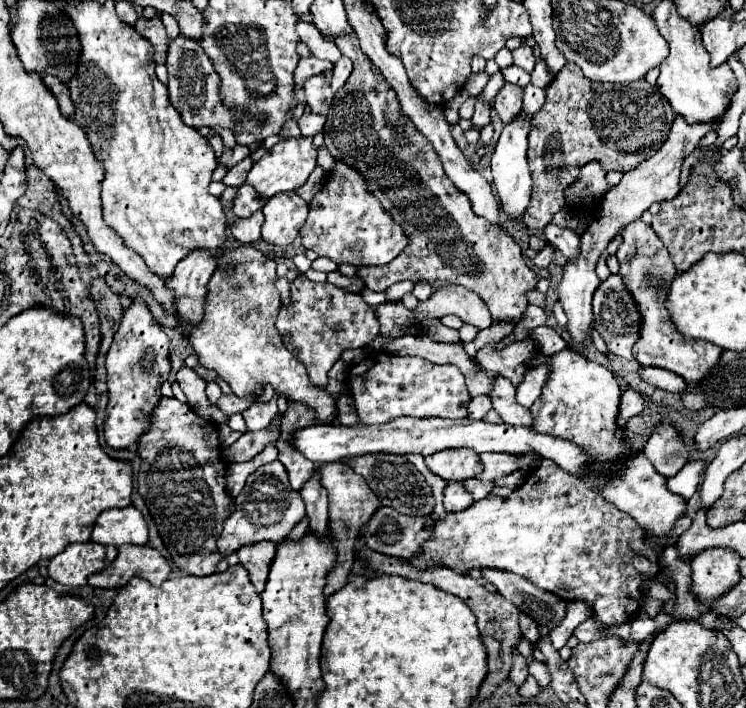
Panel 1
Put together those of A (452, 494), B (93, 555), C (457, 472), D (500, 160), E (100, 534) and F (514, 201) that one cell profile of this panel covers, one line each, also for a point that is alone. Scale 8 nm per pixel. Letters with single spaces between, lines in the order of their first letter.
A
B
C
D F
E

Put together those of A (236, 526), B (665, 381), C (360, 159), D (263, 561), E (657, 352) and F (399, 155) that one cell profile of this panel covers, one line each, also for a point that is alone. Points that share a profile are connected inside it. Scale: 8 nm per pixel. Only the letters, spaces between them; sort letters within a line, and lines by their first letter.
A
B
C F
D
E

